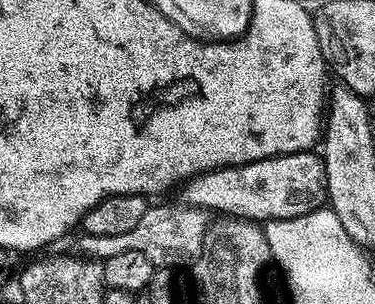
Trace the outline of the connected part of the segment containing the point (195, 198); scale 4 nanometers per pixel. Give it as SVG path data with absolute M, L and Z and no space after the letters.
M312 151L275 155L243 163L241 167L219 167L217 171L189 179L183 191L188 198L187 206L203 207L209 213L221 211L221 216L249 221L302 217L325 206L328 198L323 158Z

